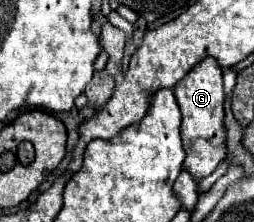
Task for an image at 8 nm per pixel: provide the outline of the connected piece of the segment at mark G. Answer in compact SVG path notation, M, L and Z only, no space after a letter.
M212 57L200 61L176 87L176 101L182 111L182 145L186 151L184 169L192 173L194 179L210 175L218 163L226 157L224 145L224 83L222 67Z

